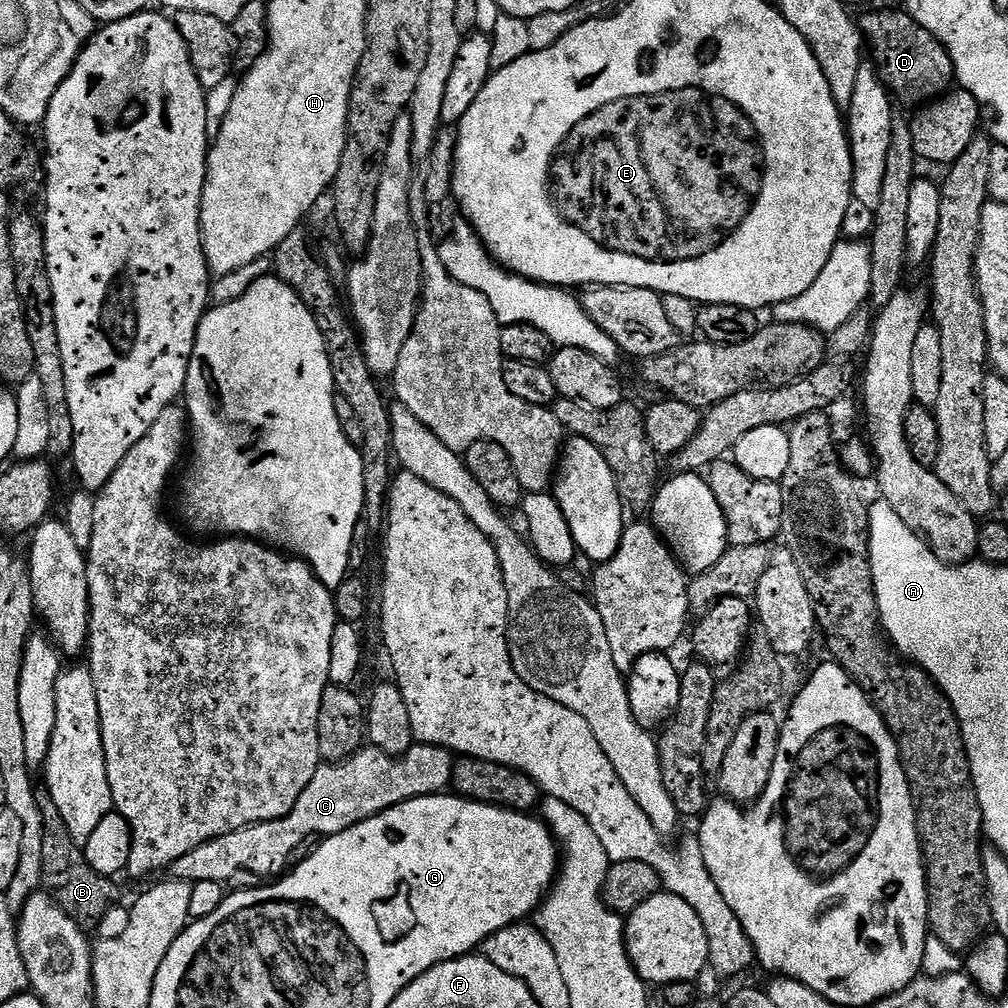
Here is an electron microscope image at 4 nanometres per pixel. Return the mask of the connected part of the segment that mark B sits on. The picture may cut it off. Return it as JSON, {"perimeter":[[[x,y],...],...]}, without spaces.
{"perimeter":[[[37,787],[36,797],[40,800],[44,837],[42,838],[42,878],[43,891],[52,897],[78,927],[85,930],[99,929],[106,910],[117,907],[120,892],[116,889],[117,881],[111,876],[98,874],[86,862],[83,847],[66,831],[66,822],[62,822],[62,814],[58,814],[58,806],[54,806],[47,787]]]}

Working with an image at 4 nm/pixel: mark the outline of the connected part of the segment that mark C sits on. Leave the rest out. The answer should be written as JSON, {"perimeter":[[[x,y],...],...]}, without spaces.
{"perimeter":[[[419,742],[413,743],[412,747],[406,749],[403,756],[387,756],[382,750],[365,746],[348,760],[321,763],[314,778],[310,778],[310,786],[302,790],[302,798],[294,802],[294,810],[290,810],[290,814],[270,822],[251,824],[230,834],[222,834],[222,838],[214,838],[210,842],[202,842],[202,846],[190,850],[190,854],[185,854],[183,858],[178,858],[178,862],[172,864],[171,879],[187,880],[191,885],[198,882],[218,882],[227,885],[228,880],[239,872],[258,874],[261,878],[279,877],[293,863],[298,846],[302,846],[302,842],[333,836],[366,818],[374,818],[382,814],[382,810],[390,810],[407,800],[419,796],[441,795],[452,783],[453,763],[453,753],[448,749],[440,748],[437,744]]]}

